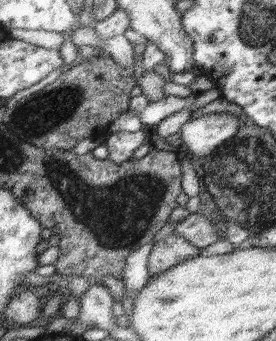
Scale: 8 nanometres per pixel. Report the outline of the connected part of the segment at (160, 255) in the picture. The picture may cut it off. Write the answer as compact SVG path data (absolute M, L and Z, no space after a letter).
M172 233L152 248L147 262L149 275L150 277L159 275L174 265L193 259L198 255L197 247L187 242L183 236Z

